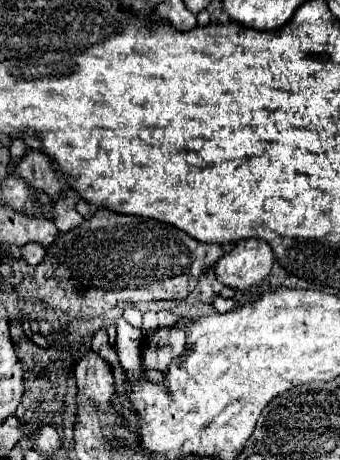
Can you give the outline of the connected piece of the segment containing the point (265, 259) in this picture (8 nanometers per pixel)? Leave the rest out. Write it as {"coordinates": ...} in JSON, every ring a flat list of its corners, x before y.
{"coordinates":[[239,240,229,254,215,264,215,278,229,288,243,290,267,278,273,266,273,250,265,240]]}

